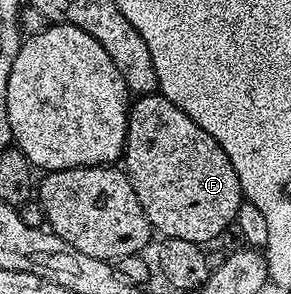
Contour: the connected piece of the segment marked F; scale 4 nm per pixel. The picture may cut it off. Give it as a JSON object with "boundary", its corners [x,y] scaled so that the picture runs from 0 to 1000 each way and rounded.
{"boundary":[[[553,313],[495,316],[457,333],[440,432],[433,435],[430,548],[433,605],[454,622],[454,650],[467,650],[467,677],[481,677],[481,704],[495,704],[495,731],[509,731],[509,759],[533,796],[591,813],[646,813],[660,827],[704,837],[708,820],[746,823],[763,803],[770,772],[804,762],[811,731],[825,718],[825,690],[838,673],[825,609],[811,609],[811,568],[797,568],[797,541],[784,541],[784,527],[770,527],[770,500],[756,500],[756,486],[742,486],[742,473],[729,473],[729,459],[715,459],[715,446],[701,446],[701,432],[687,432],[670,412],[646,405],[646,391],[632,391],[632,378],[619,378],[619,364],[605,350],[591,350],[577,333],[560,330]]]}

